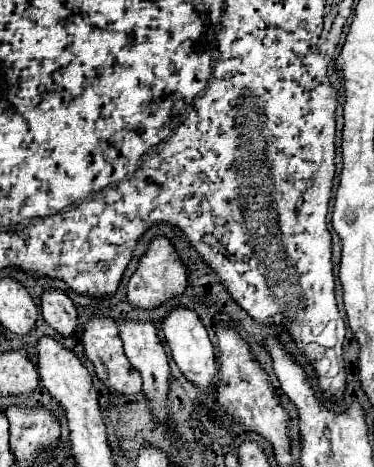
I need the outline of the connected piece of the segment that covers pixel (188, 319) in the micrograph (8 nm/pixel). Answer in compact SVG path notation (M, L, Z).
M177 307L165 321L163 321L163 333L167 339L167 345L171 347L173 359L179 367L179 371L183 373L183 377L187 377L187 381L191 381L195 387L201 389L201 393L211 395L217 387L215 383L215 373L217 373L217 361L215 361L215 349L213 343L203 327L203 323L199 321L197 313L191 309L183 309Z

